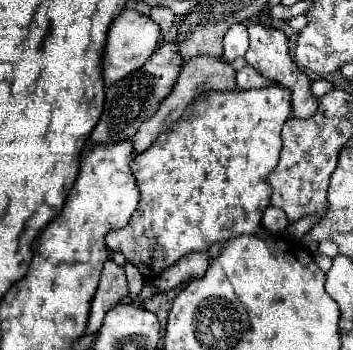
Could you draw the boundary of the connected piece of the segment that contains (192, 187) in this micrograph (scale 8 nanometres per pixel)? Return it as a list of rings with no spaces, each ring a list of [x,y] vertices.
[[[268,86],[246,92],[204,92],[186,108],[178,122],[162,132],[146,152],[132,160],[132,172],[140,188],[140,204],[124,228],[106,234],[108,248],[112,252],[122,252],[128,262],[138,266],[146,280],[152,280],[184,254],[208,250],[214,242],[224,242],[252,232],[254,236],[268,238],[260,224],[262,212],[270,204],[272,194],[266,176],[278,164],[278,154],[282,148],[280,130],[288,116],[290,90],[284,86]]]

